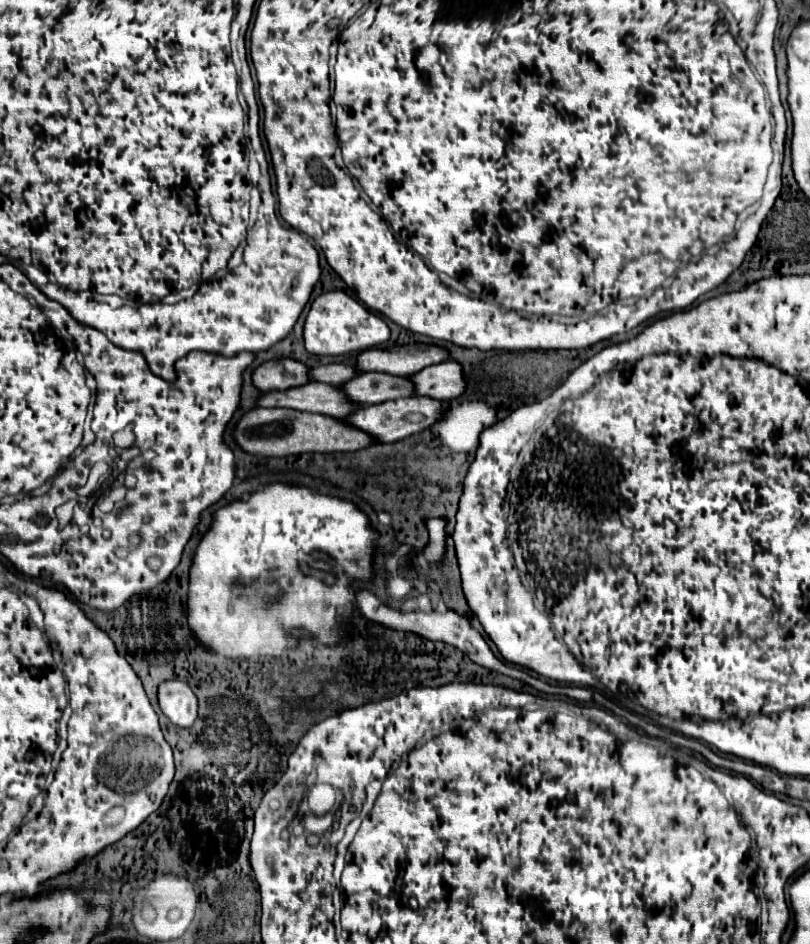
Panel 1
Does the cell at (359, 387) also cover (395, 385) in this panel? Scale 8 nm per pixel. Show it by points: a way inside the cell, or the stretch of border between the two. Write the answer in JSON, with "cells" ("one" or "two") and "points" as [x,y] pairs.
{"cells":"one","points":[[376,376]]}

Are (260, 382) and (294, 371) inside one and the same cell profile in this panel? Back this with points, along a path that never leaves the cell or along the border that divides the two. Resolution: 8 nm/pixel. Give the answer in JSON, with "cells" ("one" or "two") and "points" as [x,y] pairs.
{"cells":"one","points":[[278,365],[284,362]]}

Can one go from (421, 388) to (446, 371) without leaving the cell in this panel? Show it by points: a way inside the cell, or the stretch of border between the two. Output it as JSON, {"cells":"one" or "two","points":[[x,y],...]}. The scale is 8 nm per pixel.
{"cells":"one","points":[[434,380]]}

